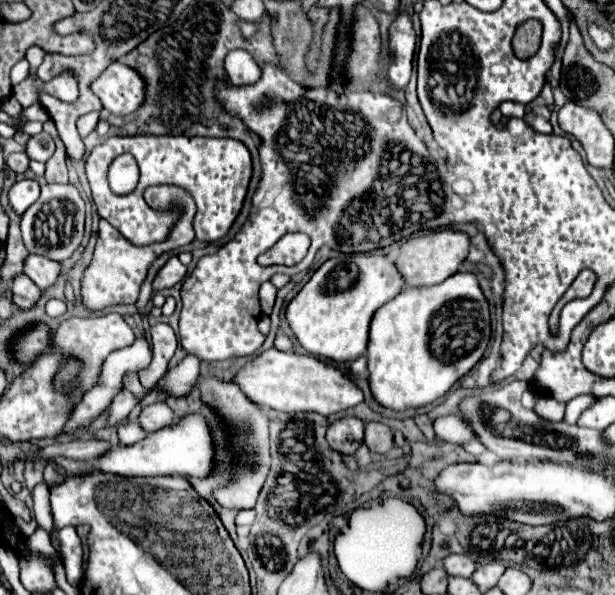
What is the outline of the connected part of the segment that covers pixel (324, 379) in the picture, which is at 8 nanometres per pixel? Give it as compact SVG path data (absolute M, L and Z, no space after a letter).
M270 348L258 358L250 360L234 378L234 382L262 408L272 408L280 412L318 412L330 416L348 410L364 400L362 390L334 364L318 360L310 354L282 352Z

